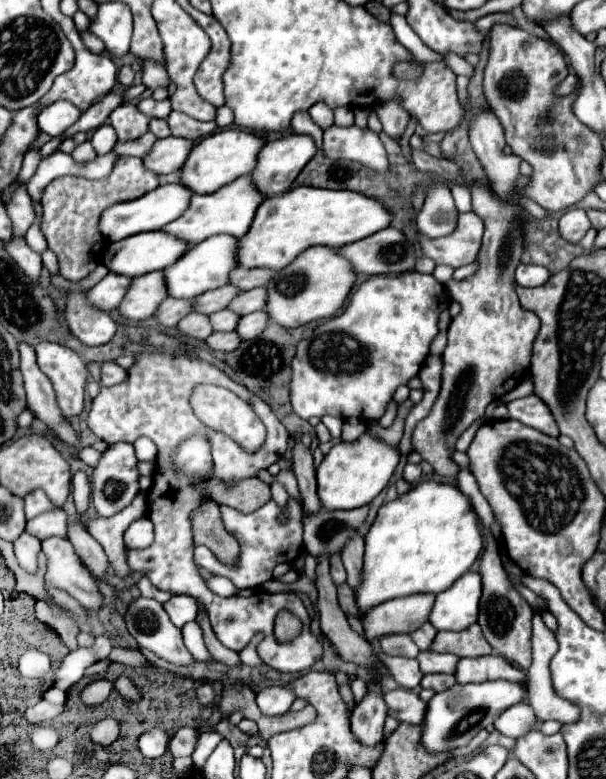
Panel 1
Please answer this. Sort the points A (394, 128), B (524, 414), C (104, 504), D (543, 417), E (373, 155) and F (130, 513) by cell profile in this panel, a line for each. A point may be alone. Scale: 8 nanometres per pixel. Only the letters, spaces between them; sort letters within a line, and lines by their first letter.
A
B D
C
E
F

